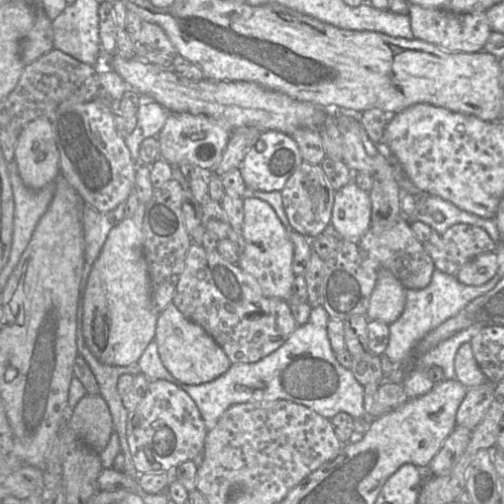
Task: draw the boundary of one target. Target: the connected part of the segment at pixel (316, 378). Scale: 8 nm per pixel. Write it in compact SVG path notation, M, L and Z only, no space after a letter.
M322 305L312 308L308 322L297 326L276 351L254 363L232 364L224 374L203 384L184 384L173 377L160 359L155 340L148 344L137 365L149 380L166 380L183 389L196 403L208 432L231 405L287 400L304 405L329 420L340 412L349 414L355 420L349 443L356 443L363 439L370 426L364 418L364 386L337 361L327 334L328 320Z

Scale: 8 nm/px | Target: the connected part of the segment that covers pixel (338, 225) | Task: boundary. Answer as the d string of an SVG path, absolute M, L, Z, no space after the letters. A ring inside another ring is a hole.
M351 181L334 195L331 223L340 238L359 238L371 227L369 193Z

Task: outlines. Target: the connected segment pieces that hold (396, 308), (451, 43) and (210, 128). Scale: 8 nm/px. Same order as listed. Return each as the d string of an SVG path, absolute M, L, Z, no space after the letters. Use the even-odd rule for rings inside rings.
M381 268L377 273L376 284L365 316L369 320L392 324L405 308L405 290L400 280L390 270Z
M409 4L411 30L415 38L451 52L480 52L492 33L486 11L457 13L438 8Z
M170 112L166 123L158 134L161 159L170 164L192 163L203 169L211 169L222 158L231 131L225 124L204 114Z

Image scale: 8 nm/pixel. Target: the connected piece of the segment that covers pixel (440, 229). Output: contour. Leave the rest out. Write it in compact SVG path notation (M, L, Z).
M388 154L388 155L391 159L393 177L398 183L398 186L402 191L402 195L400 197L400 206L401 206L402 215L405 218L407 217L410 218L410 220L408 221L409 223L414 221L421 221L427 224L428 226L430 226L439 234L444 233L448 228L450 228L454 224L458 224L458 223L470 224L470 225L483 228L495 243L497 244L501 243L501 235L498 231L494 218L485 219L485 218L479 217L475 214L459 209L451 202L448 202L438 196L434 196L430 194L423 194L422 198L416 201L415 195L418 194L420 191L414 186L411 180L407 177L398 160L391 154Z

